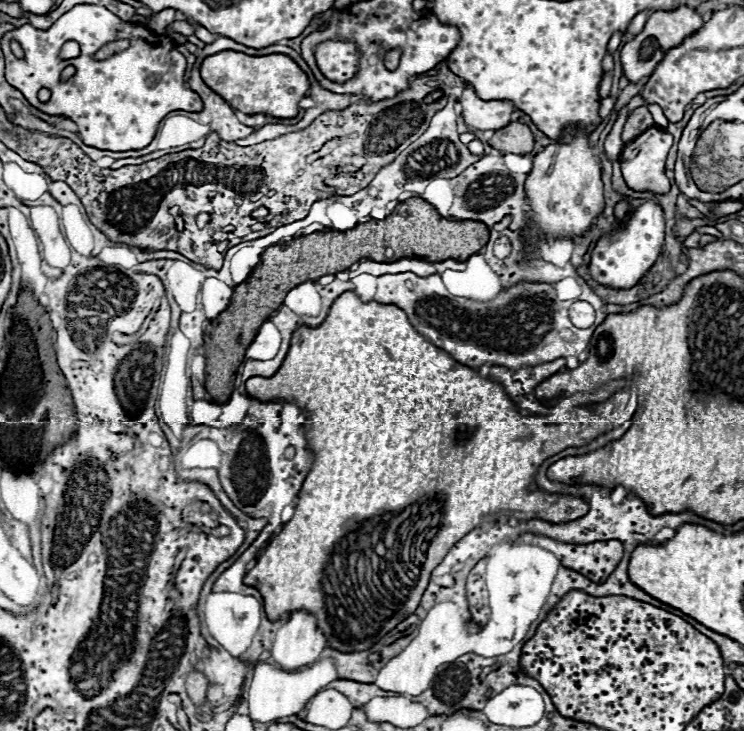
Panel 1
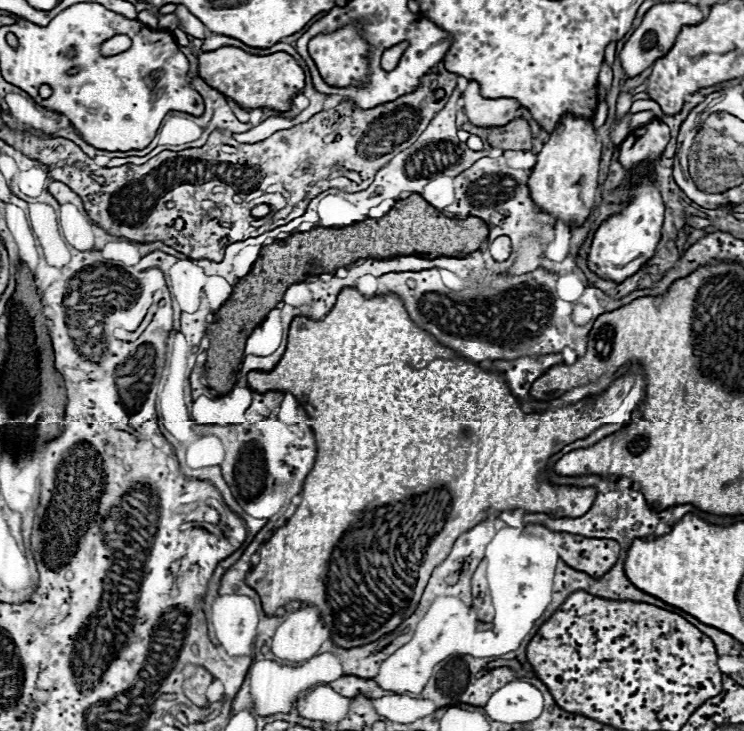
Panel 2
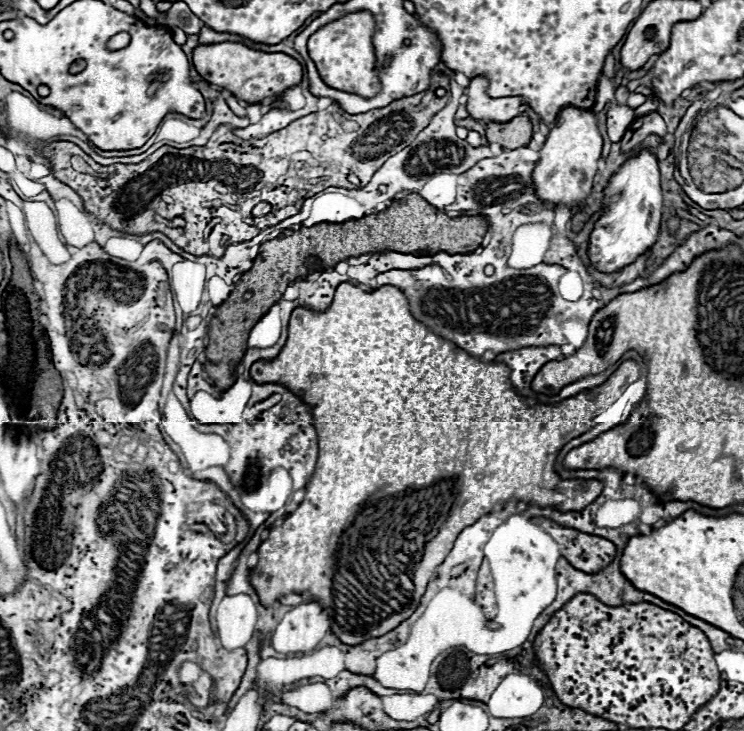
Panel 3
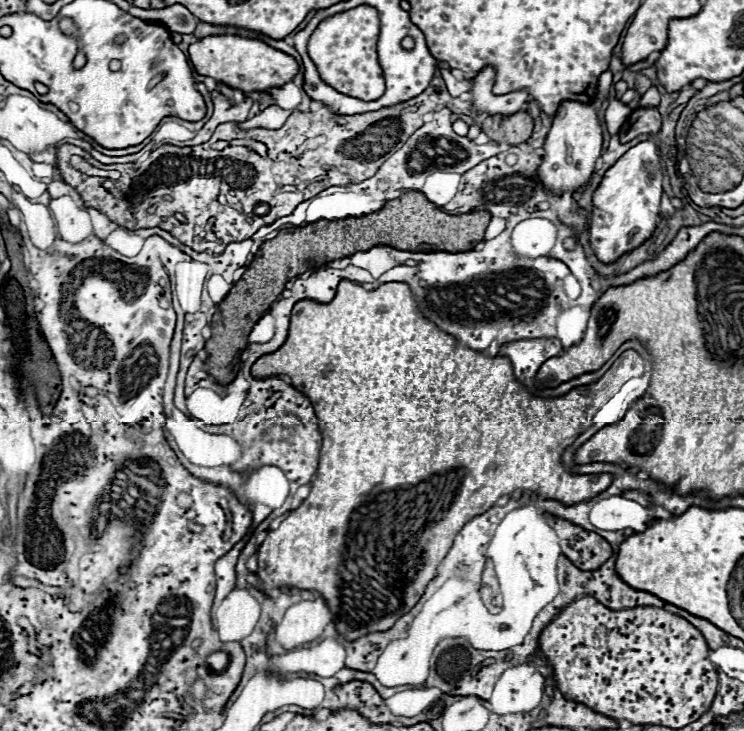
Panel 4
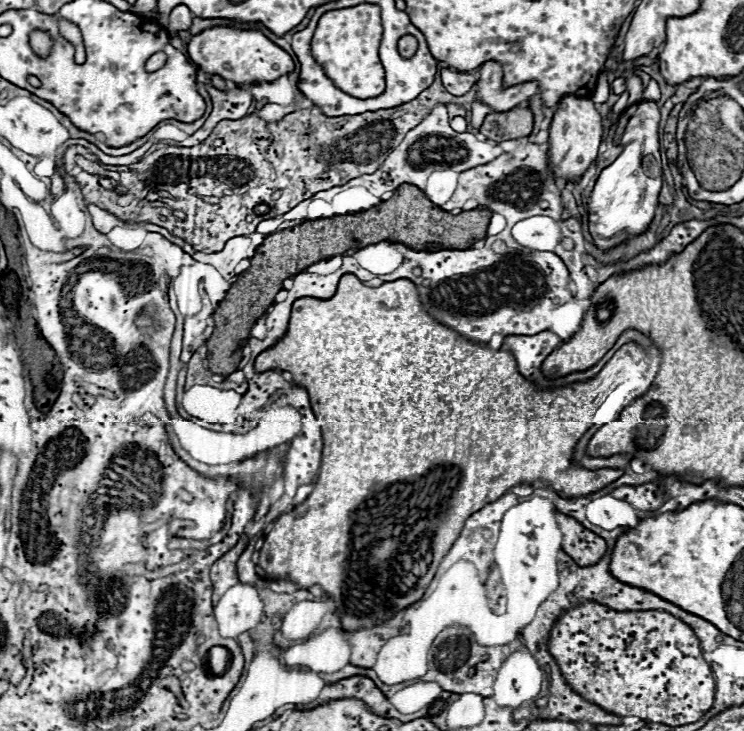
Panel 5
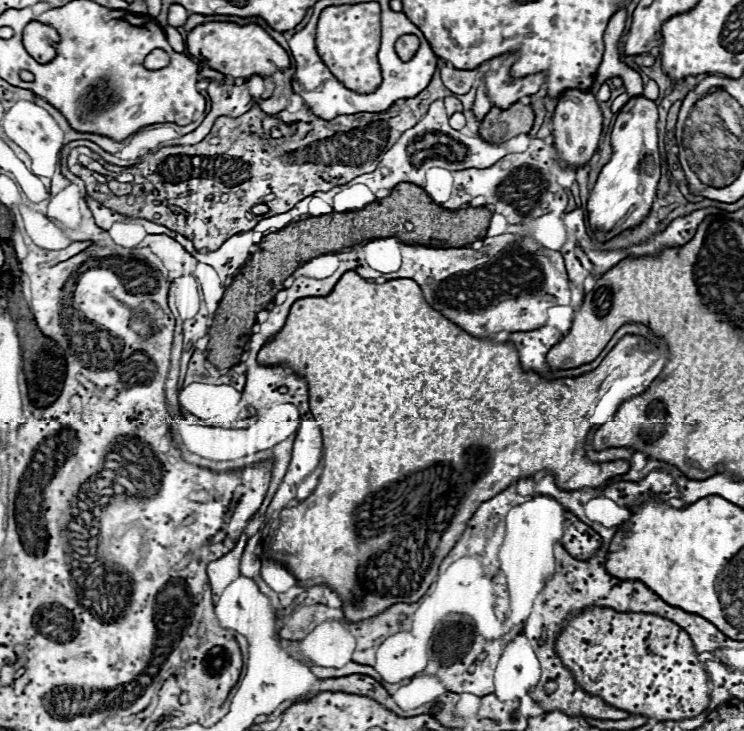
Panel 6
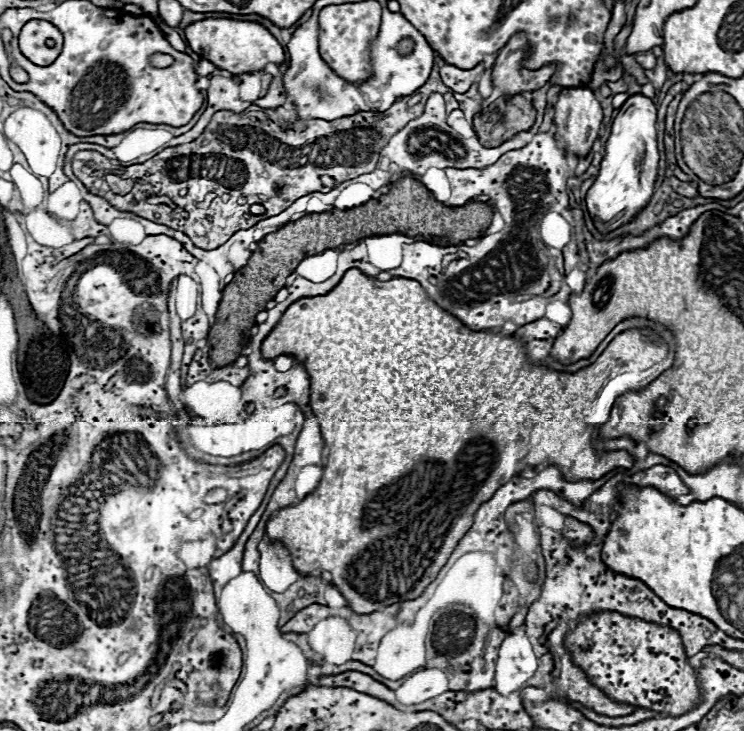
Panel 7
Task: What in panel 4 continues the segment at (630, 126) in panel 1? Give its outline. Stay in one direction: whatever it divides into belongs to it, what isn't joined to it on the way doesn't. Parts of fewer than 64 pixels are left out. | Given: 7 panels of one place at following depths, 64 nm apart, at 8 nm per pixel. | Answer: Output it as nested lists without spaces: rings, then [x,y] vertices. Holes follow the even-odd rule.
[[[652,86],[646,94],[642,94],[642,98],[640,98],[636,108],[656,108],[658,102],[660,102],[660,92],[656,90],[656,86]]]

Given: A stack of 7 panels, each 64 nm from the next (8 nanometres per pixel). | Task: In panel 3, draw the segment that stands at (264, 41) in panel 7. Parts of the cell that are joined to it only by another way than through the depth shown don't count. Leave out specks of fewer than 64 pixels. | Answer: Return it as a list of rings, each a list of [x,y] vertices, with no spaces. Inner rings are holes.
[[[222,42],[212,46],[198,46],[194,48],[192,60],[198,74],[206,82],[232,92],[238,100],[246,104],[260,104],[266,98],[280,100],[288,88],[298,86],[302,82],[302,66],[292,56],[282,52],[274,52],[274,54],[258,52],[258,50],[250,50],[244,44]]]

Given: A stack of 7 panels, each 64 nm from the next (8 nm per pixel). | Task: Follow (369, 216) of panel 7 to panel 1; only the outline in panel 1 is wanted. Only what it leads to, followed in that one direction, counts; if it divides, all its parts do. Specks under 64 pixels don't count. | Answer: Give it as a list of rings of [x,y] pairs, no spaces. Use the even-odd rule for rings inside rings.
[[[410,198],[406,202],[398,204],[400,208],[394,210],[394,214],[390,214],[390,218],[384,218],[382,222],[366,222],[362,226],[356,226],[354,230],[346,230],[346,232],[322,232],[322,234],[308,234],[306,238],[294,238],[290,240],[286,246],[270,246],[262,252],[260,256],[260,264],[252,270],[250,278],[246,278],[246,282],[238,284],[234,288],[232,300],[228,304],[228,308],[212,322],[212,332],[208,336],[208,350],[206,350],[206,392],[210,394],[210,398],[216,404],[224,404],[232,392],[234,392],[234,376],[238,372],[238,366],[244,362],[244,354],[246,348],[252,344],[254,336],[258,334],[258,328],[270,318],[270,314],[274,310],[280,308],[280,304],[284,302],[284,296],[298,284],[302,282],[318,282],[322,276],[326,274],[336,274],[336,272],[344,272],[348,270],[354,262],[360,260],[372,260],[372,262],[396,262],[402,258],[422,258],[422,256],[430,256],[430,262],[444,262],[448,258],[452,260],[468,260],[472,254],[480,252],[486,242],[488,242],[488,234],[490,230],[486,228],[486,224],[482,222],[474,222],[474,220],[464,220],[464,222],[454,222],[454,220],[446,220],[442,218],[426,200],[422,198]]]

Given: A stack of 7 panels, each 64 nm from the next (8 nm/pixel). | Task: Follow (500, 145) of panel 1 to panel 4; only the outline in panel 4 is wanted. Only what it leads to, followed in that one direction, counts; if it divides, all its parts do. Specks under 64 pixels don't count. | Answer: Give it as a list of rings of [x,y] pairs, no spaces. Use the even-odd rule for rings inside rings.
[[[518,112],[508,118],[488,116],[482,124],[482,132],[494,142],[508,142],[510,146],[518,146],[526,142],[532,134],[532,118],[528,112]]]

